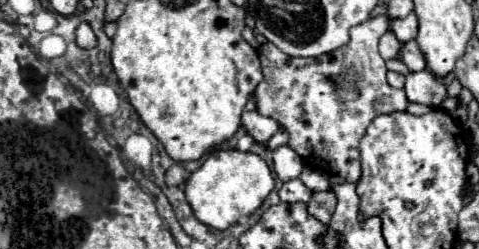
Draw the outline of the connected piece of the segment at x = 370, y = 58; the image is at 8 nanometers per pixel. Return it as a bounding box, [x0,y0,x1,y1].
[255,16,409,182]

